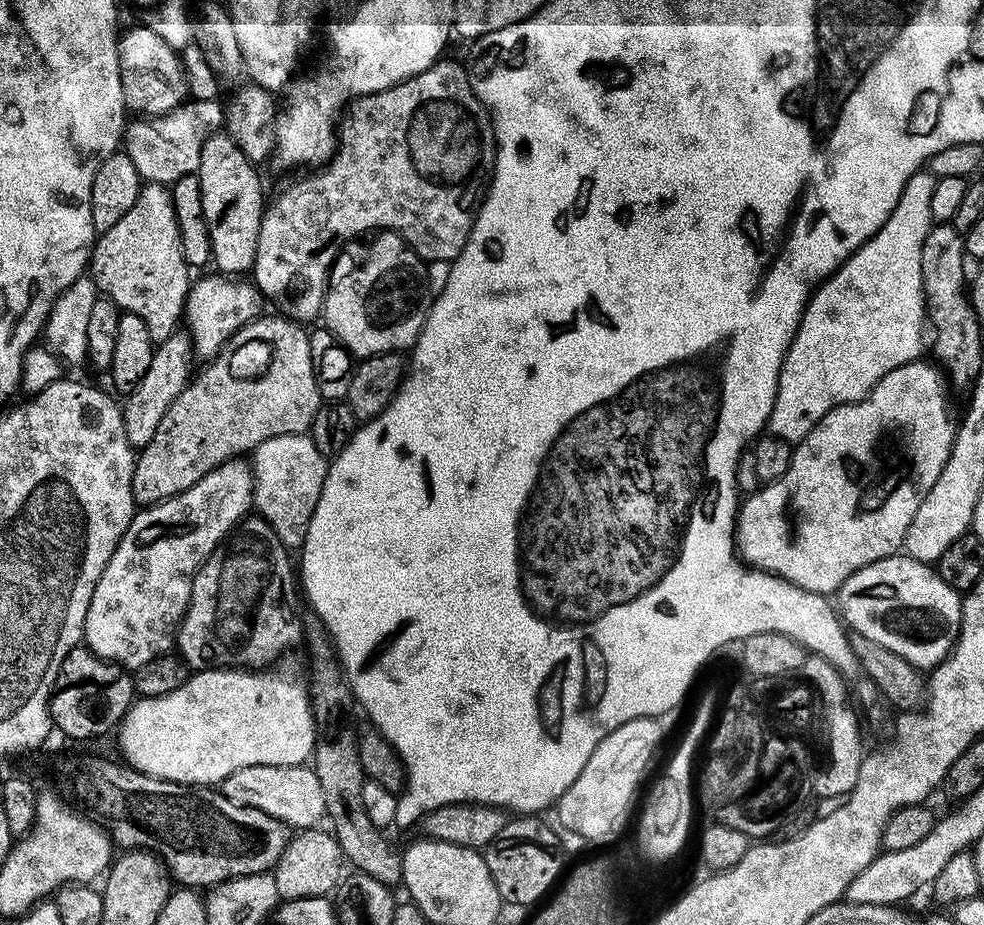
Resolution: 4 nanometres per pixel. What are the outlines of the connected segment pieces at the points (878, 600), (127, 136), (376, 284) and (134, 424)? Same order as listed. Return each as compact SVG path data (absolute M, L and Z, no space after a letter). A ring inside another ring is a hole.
M907 554L887 556L862 570L850 574L846 582L835 593L834 604L838 615L851 631L873 639L886 650L906 658L915 668L931 670L941 664L956 645L962 622L962 596L959 591L948 585L931 563L915 560Z
M219 99L193 100L180 105L165 116L136 118L127 125L122 137L123 151L138 170L141 181L171 186L183 175L197 171L203 143L225 127L225 105Z
M380 230L369 240L372 240L369 244L349 242L340 249L328 274L328 288L324 291L322 309L323 327L331 330L356 358L383 352L403 353L411 349L420 336L430 307L428 272L424 269L427 267L417 252L397 232Z
M174 331L170 338L159 341L153 347L146 375L143 376L142 382L138 382L138 386L134 386L132 392L127 393L125 400L128 401L123 401L122 404L126 438L131 442L133 449L145 448L150 438L154 438L158 422L162 422L162 414L170 410L174 398L178 398L178 394L182 394L182 390L188 385L190 373L193 371L192 360L194 361L192 339L189 338L187 331Z

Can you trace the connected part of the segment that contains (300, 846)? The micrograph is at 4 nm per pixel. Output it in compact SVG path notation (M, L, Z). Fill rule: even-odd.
M323 827L305 828L297 831L289 839L284 853L278 858L276 867L271 873L281 901L294 898L314 898L328 896L337 891L341 883L340 871L346 868L343 850L331 831L323 832Z

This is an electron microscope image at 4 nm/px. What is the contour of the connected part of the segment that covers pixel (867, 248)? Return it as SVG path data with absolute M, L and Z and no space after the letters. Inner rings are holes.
M928 170L915 172L906 182L900 200L884 225L812 293L780 367L778 390L766 425L771 435L787 440L793 446L799 444L830 409L839 404L853 404L883 376L890 374L890 370L921 359L920 351L926 348L926 309L920 251L928 229L934 224L930 214L930 194L934 192L936 181L937 177Z

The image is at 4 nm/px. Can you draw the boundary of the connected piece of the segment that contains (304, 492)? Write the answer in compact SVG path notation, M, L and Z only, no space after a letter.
M286 434L260 443L250 456L252 470L252 504L259 519L265 520L285 548L296 550L303 545L310 518L318 506L326 482L329 457L314 446L311 435Z

